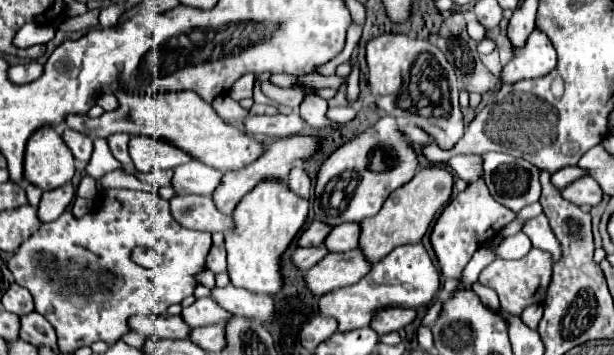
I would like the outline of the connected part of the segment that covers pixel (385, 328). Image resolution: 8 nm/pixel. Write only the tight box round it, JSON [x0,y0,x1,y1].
[371,308,417,336]

